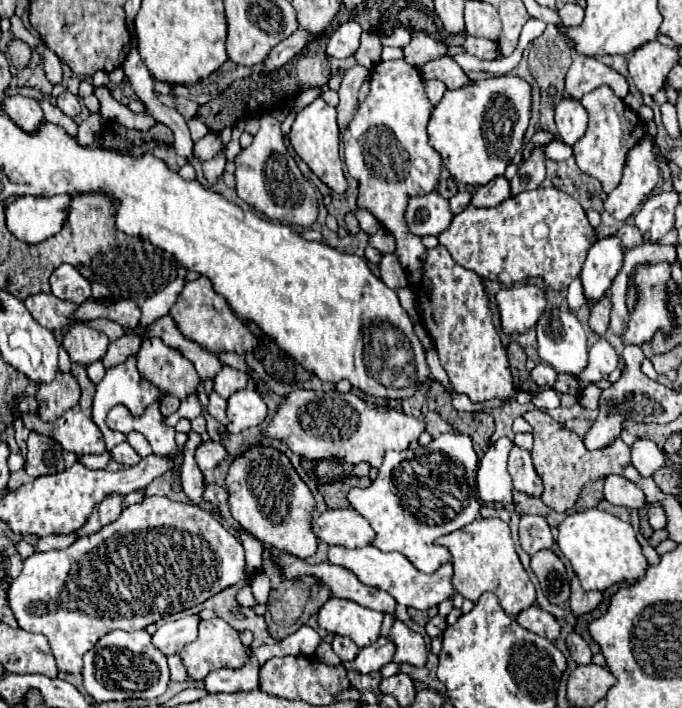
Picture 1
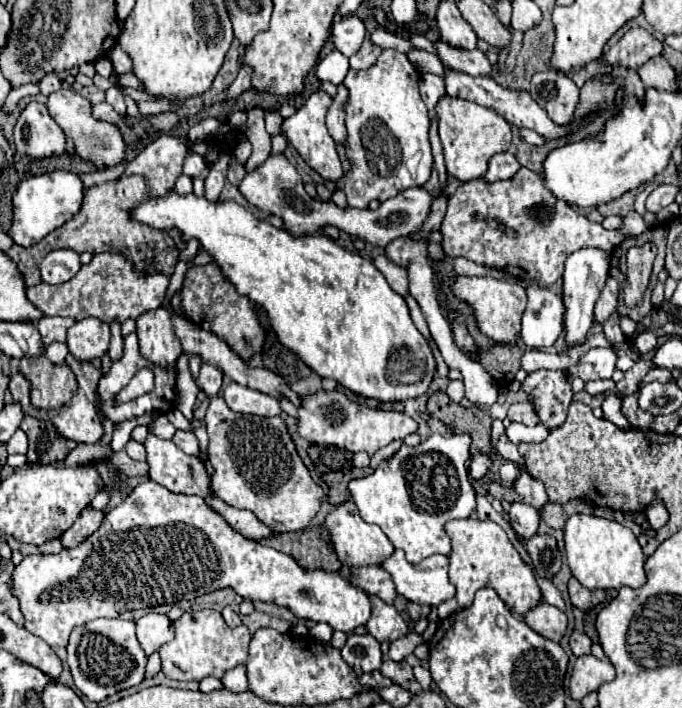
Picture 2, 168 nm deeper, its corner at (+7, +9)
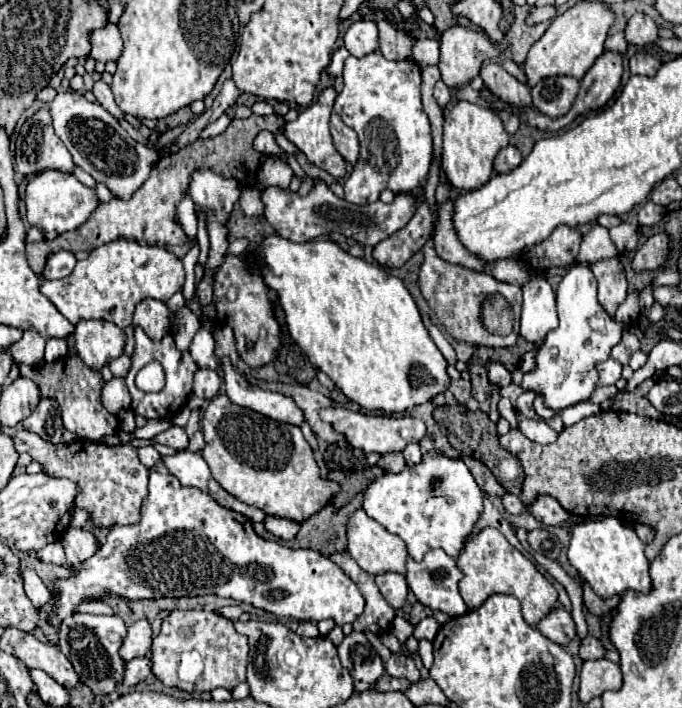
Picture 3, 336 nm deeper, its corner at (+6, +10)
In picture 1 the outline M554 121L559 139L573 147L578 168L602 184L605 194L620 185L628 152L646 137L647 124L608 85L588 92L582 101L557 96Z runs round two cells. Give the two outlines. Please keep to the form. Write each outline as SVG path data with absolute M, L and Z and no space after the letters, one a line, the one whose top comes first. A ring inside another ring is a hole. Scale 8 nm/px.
M608 85L588 92L581 104L588 113L589 121L584 136L573 146L573 155L578 168L600 182L603 192L608 194L620 185L628 152L645 139L647 124Z
M569 95L563 98L557 96L554 121L559 139L573 147L584 136L589 117L581 101L572 100Z

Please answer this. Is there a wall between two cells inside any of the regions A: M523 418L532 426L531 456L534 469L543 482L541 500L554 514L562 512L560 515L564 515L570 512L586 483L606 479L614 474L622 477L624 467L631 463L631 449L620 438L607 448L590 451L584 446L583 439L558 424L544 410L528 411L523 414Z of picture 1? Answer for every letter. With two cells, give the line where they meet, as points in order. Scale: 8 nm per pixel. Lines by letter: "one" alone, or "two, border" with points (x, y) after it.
A: one

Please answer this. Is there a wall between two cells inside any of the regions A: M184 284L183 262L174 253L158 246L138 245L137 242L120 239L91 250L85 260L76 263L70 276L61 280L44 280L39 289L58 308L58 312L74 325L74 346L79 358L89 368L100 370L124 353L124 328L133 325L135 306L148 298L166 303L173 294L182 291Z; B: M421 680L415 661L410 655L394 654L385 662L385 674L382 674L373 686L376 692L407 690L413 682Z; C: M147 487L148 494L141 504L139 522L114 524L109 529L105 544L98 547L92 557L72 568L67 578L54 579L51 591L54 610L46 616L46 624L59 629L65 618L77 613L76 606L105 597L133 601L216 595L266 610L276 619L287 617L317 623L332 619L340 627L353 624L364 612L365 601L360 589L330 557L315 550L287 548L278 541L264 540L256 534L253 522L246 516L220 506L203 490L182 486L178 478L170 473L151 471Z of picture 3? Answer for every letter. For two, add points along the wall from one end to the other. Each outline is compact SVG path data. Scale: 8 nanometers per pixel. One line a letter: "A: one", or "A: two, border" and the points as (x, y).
A: two, border (74, 326), (81, 319), (98, 318), (111, 321), (123, 329)
B: two, border (385, 674), (388, 673), (394, 677), (404, 677), (410, 683)
C: one

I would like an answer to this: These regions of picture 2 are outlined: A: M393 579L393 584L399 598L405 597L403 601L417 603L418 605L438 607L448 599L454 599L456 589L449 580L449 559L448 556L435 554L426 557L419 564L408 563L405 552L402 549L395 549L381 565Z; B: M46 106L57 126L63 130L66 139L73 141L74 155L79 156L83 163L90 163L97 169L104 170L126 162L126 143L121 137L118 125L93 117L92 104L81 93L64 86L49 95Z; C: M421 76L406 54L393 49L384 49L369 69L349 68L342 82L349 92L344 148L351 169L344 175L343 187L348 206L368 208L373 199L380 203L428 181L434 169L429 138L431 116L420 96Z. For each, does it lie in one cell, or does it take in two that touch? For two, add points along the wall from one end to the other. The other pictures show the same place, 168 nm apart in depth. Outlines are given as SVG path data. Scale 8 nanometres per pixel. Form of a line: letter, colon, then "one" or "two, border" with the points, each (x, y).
A: one
B: one
C: one

